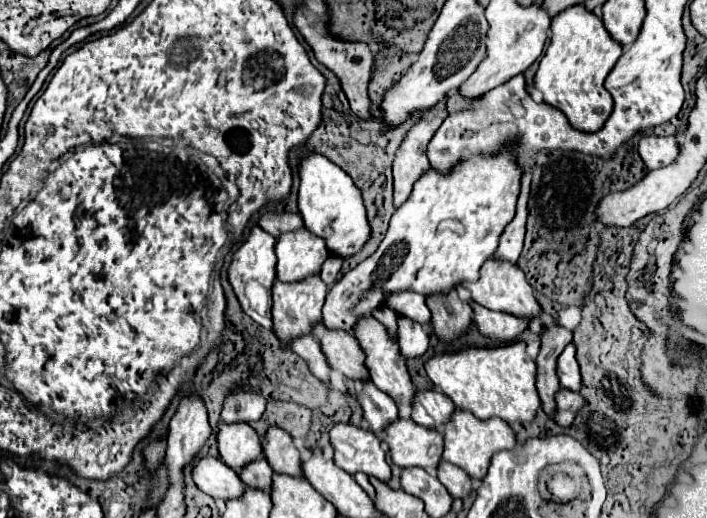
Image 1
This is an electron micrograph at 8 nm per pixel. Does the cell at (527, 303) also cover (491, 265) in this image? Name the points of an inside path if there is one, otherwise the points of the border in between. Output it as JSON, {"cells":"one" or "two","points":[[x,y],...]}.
{"cells":"one","points":[[524,297],[510,291]]}

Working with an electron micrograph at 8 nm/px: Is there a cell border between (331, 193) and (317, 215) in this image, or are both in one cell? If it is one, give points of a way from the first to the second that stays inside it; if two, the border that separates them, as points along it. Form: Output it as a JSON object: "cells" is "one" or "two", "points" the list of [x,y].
{"cells":"one","points":[[320,215]]}

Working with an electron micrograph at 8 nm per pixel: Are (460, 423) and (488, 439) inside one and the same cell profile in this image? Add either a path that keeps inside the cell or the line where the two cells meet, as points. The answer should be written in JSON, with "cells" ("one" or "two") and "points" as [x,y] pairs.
{"cells":"one","points":[[469,421]]}

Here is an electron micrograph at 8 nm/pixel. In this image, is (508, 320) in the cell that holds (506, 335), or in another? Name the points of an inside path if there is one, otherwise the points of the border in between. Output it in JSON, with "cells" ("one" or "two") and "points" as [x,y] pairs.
{"cells":"one","points":[[511,328]]}

